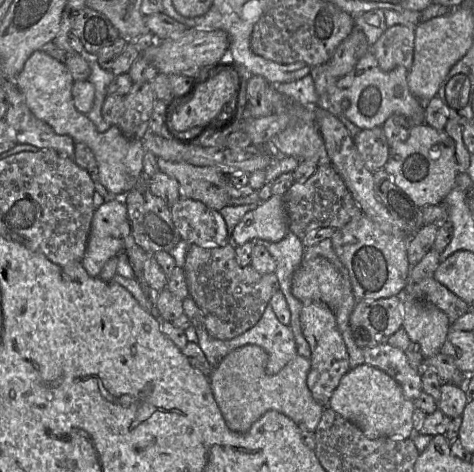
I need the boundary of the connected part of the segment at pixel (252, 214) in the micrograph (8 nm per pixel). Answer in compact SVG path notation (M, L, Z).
M272 195L244 215L231 234L231 243L236 247L255 239L279 242L288 232L283 195Z

